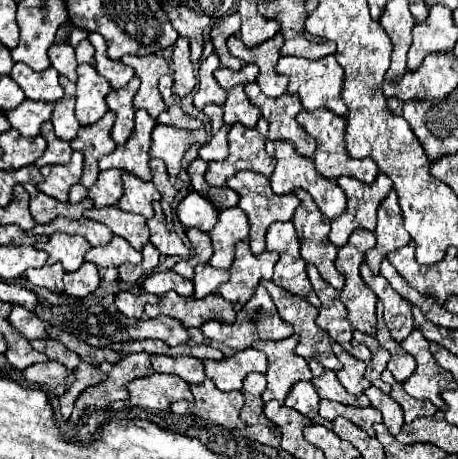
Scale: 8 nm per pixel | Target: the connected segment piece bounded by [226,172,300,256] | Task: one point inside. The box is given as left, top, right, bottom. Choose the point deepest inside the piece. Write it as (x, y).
(262, 206)

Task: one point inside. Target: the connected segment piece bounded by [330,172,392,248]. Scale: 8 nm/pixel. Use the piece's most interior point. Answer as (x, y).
(363, 199)

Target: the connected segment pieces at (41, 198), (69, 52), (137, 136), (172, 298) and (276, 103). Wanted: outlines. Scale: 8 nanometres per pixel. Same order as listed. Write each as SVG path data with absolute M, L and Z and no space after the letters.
M24 184L26 192L30 194L30 214L38 224L46 224L50 220L54 220L56 216L68 216L68 218L82 218L84 210L92 208L90 198L84 198L78 204L70 204L70 202L58 202L46 194L42 194L36 186L32 184Z
M68 40L60 42L60 44L52 44L48 50L48 58L60 76L66 76L70 82L76 82L78 62L74 58L74 48L70 46Z
M138 110L136 112L136 126L132 136L128 138L126 144L116 146L116 150L112 154L106 154L100 160L100 170L110 170L110 168L118 168L124 172L130 172L132 176L140 178L140 180L150 180L150 168L148 168L148 160L150 160L150 144L152 144L152 128L156 126L156 120L150 118L146 114L146 110Z
M168 292L166 296L162 296L160 304L150 306L146 304L146 316L148 318L156 318L160 314L178 318L182 322L182 326L188 328L200 328L206 320L218 320L218 322L234 322L236 312L234 306L224 300L220 294L210 294L202 300L196 298L182 298L176 292Z
M256 82L244 86L250 102L262 108L262 116L270 122L268 140L288 140L294 142L296 152L302 156L312 158L316 150L316 140L296 122L296 114L300 112L302 104L298 96L282 94L278 98L268 98L262 94Z

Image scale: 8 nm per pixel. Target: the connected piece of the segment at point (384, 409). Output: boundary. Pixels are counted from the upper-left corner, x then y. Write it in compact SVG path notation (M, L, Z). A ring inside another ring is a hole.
M370 386L368 390L364 390L364 394L368 396L368 400L372 402L374 408L378 408L384 416L384 426L388 428L390 434L398 434L402 424L404 424L404 414L402 414L402 408L396 400L392 400L388 394L380 392L376 386Z

